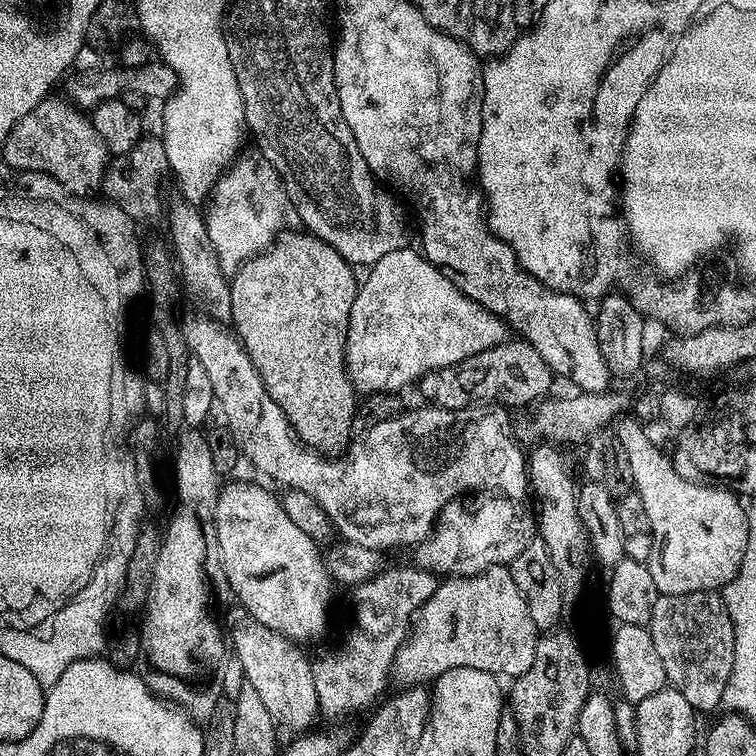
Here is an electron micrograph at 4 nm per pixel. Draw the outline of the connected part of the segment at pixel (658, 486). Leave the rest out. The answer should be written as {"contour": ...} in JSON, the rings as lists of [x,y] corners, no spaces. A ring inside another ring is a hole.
{"contour":[[[623,420],[615,425],[614,431],[629,460],[634,491],[642,498],[650,517],[656,546],[646,563],[657,593],[678,595],[722,590],[738,574],[742,554],[746,554],[748,514],[741,497],[727,488],[695,484],[682,478],[674,470],[671,455],[644,433],[638,421]]]}

